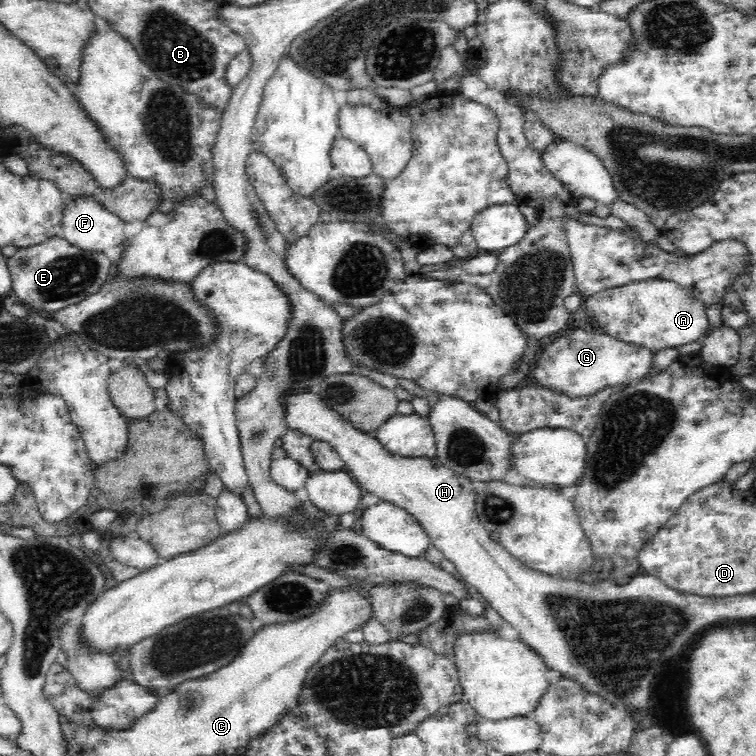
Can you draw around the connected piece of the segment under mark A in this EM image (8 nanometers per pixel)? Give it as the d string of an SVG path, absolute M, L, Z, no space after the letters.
M650 279L636 283L630 282L616 288L606 288L602 292L595 292L592 296L583 299L588 310L587 313L591 313L605 330L600 332L606 332L618 340L644 347L654 354L666 351L667 348L678 348L684 344L696 342L700 336L706 334L709 328L706 315L707 305L671 280Z

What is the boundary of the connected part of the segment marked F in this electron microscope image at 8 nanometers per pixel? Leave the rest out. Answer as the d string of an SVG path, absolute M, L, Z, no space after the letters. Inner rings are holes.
M92 196L65 197L61 216L61 234L70 244L75 244L78 248L102 252L112 246L116 247L125 238L124 224L126 222L119 215Z

